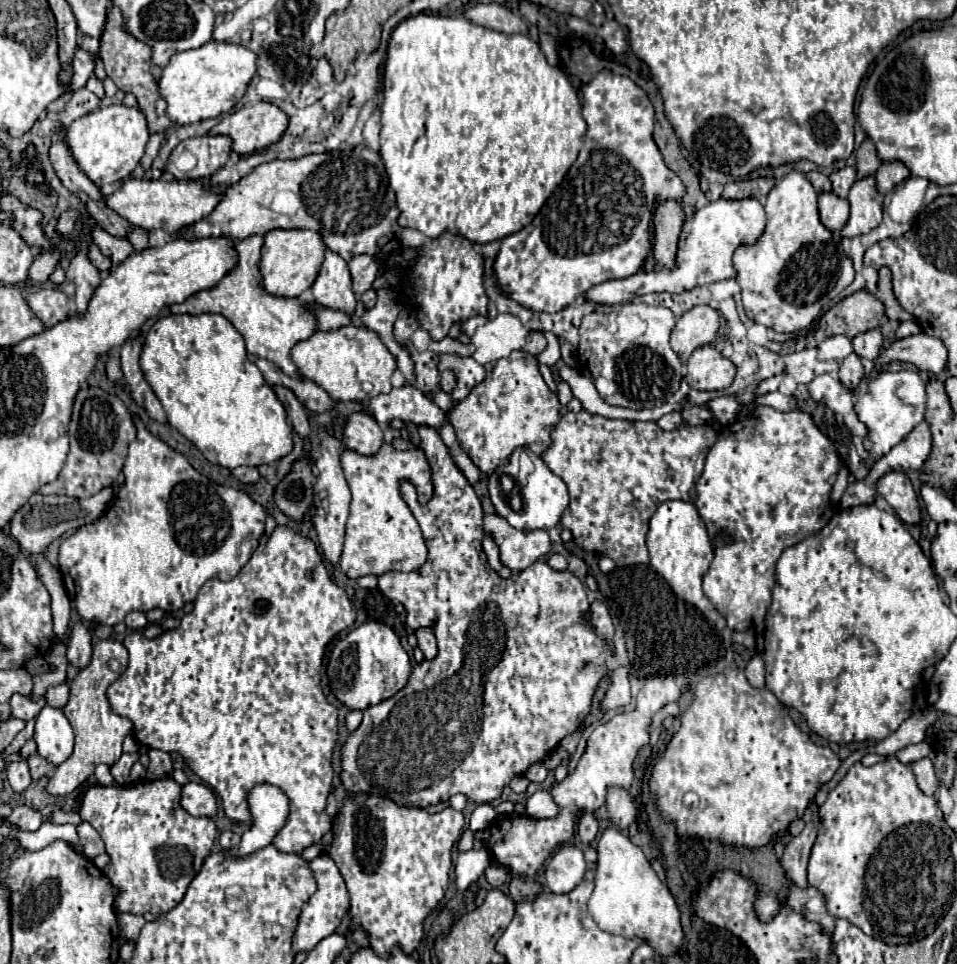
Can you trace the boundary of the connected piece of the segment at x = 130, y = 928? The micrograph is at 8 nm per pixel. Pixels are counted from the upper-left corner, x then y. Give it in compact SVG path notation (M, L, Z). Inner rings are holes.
M119 914L119 928L121 928L121 936L125 940L135 940L141 932L141 928L145 926L145 918L143 916L133 916L133 914Z

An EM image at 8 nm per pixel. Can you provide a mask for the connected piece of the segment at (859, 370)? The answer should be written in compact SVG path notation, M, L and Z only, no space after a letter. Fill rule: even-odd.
M853 352L849 354L843 362L841 362L841 368L839 368L839 380L847 386L847 388L857 388L863 380L863 364L861 364L861 358Z

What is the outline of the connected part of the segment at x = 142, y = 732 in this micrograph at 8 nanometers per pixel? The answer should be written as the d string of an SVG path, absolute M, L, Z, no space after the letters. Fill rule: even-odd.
M277 526L273 530L273 534L269 538L265 538L259 548L253 552L251 560L239 570L239 574L229 580L207 580L195 600L195 610L191 612L191 616L185 616L181 620L181 626L165 632L153 640L147 640L141 632L131 632L125 636L125 648L129 650L129 666L127 670L109 686L107 690L107 700L111 704L111 710L119 716L125 716L133 722L133 736L137 742L141 742L147 748L157 748L163 752L177 752L183 756L185 764L189 766L189 770L193 770L207 786L211 786L215 790L215 794L221 798L223 802L223 810L227 814L227 818L235 820L235 822L243 822L249 824L251 822L251 812L249 812L249 804L247 804L247 794L259 786L259 784L271 784L281 788L287 798L289 798L289 818L285 822L285 826L275 834L273 838L273 846L281 852L293 852L293 854L301 854L303 848L311 846L311 844L319 844L321 838L331 830L331 822L333 818L325 812L325 802L327 802L327 794L329 794L329 786L333 780L333 766L331 766L331 758L333 758L333 750L339 738L339 710L337 706L329 704L323 688L321 688L321 666L323 666L323 658L325 658L325 650L329 646L329 642L343 630L347 630L349 626L355 624L355 606L349 600L347 592L343 588L339 588L327 568L323 558L317 552L317 546L313 544L313 540L301 532L295 532L287 526ZM259 600L267 600L265 612L257 612L259 608Z

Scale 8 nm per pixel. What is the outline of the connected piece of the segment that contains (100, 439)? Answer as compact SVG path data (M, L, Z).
M85 388L79 390L75 396L73 416L69 422L69 456L59 472L57 480L45 484L39 492L41 494L67 494L75 498L89 498L103 488L109 488L115 478L119 476L127 448L135 440L135 424L131 414L127 414L125 404L111 392L103 392L101 388Z

